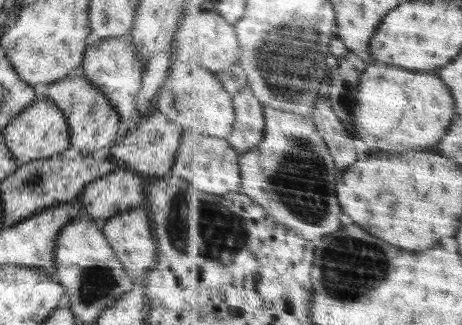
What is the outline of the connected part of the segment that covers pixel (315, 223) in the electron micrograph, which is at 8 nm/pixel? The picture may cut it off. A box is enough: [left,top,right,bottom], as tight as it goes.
[241,104,345,243]

